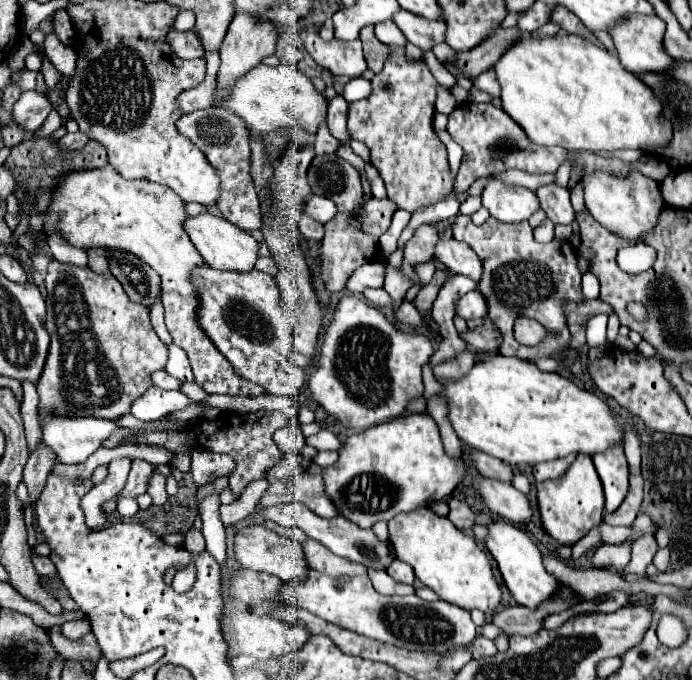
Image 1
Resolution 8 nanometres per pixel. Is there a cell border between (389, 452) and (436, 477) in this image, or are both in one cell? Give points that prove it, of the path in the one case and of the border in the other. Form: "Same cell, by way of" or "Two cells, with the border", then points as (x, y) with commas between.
Same cell, by way of (432, 479)

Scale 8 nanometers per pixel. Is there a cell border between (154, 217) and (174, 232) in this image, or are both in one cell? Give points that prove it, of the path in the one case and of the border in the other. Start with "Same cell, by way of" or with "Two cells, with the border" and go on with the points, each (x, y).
Same cell, by way of (161, 220)

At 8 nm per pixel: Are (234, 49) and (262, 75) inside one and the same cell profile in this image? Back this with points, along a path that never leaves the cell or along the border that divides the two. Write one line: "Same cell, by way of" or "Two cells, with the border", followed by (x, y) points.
Two cells, with the border (228, 98), (230, 97), (231, 88), (236, 84), (236, 81), (240, 77), (245, 76), (245, 74), (248, 74), (253, 68), (262, 64)

